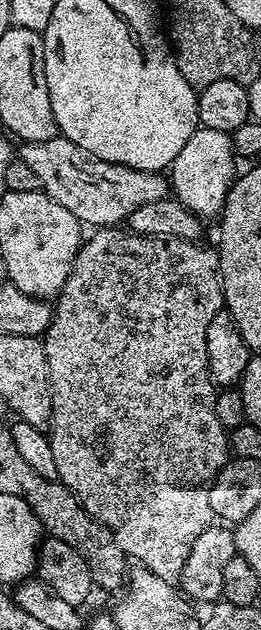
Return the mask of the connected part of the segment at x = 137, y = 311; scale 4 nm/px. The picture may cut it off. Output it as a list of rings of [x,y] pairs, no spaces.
[[[100,226],[95,229],[92,237],[85,239],[81,243],[78,254],[74,258],[74,266],[70,270],[70,278],[62,286],[60,295],[55,297],[52,310],[52,321],[47,332],[42,339],[46,350],[46,362],[50,370],[50,390],[52,391],[52,423],[48,432],[50,450],[54,450],[54,463],[58,466],[58,479],[61,484],[65,484],[69,490],[76,495],[76,501],[85,508],[86,511],[98,522],[102,522],[114,534],[114,542],[122,549],[125,556],[133,561],[139,562],[143,567],[149,568],[158,578],[169,582],[179,581],[182,570],[186,566],[186,558],[190,558],[190,549],[194,546],[194,541],[198,539],[198,534],[206,530],[213,523],[214,515],[210,508],[210,494],[208,491],[214,483],[217,474],[222,470],[225,463],[230,459],[230,436],[229,433],[218,422],[218,414],[214,414],[216,405],[217,385],[213,384],[208,369],[208,359],[206,358],[206,330],[210,326],[210,321],[214,319],[214,314],[218,314],[224,308],[224,278],[220,275],[220,254],[219,251],[203,248],[203,243],[194,240],[183,240],[173,236],[139,236],[134,231],[124,226]]]

